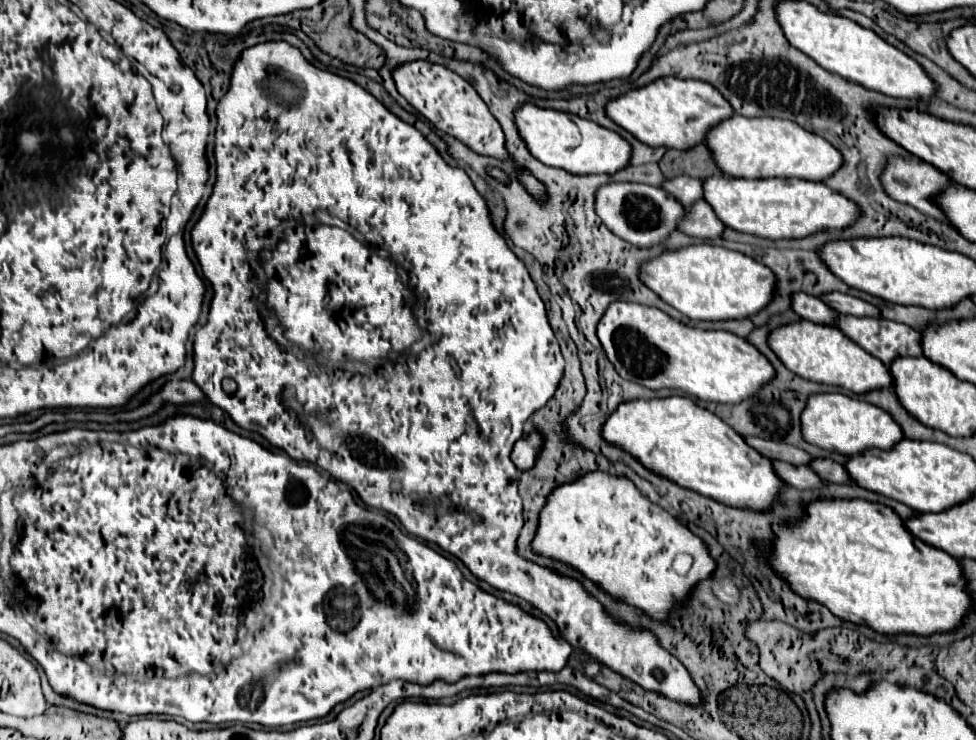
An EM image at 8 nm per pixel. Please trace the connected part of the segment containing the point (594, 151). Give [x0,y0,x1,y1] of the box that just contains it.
[513,102,631,174]

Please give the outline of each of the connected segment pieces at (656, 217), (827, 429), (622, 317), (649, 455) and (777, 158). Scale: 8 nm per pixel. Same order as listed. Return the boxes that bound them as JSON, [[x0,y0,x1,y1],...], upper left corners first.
[[595,182,685,248],[801,392,903,456],[597,302,775,404],[601,396,783,510],[703,116,841,182]]

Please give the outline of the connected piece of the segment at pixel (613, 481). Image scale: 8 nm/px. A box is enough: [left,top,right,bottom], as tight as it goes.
[533,472,715,620]

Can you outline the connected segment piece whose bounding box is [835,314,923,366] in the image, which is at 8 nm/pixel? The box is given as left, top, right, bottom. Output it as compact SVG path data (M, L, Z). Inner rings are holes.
M839 314L835 320L835 328L839 328L847 338L867 350L871 356L879 358L885 366L889 366L895 358L901 356L923 356L921 352L921 334L907 324L899 324L885 318L857 318L857 316L843 316Z

